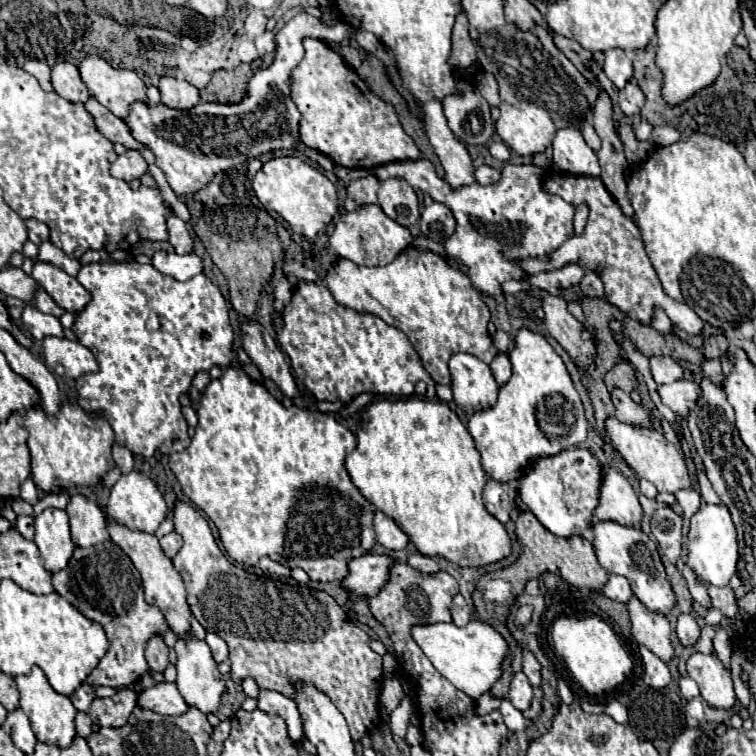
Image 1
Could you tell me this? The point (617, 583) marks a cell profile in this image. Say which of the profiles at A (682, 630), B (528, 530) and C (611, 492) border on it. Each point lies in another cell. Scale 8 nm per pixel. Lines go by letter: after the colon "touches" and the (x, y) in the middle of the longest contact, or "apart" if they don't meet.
A: apart
B: touches (605, 582)
C: apart

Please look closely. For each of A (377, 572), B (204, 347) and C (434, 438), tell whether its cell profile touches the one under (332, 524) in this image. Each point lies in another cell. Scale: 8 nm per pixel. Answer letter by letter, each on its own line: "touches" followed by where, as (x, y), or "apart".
A: touches (349, 562)
B: touches (182, 449)
C: touches (351, 478)

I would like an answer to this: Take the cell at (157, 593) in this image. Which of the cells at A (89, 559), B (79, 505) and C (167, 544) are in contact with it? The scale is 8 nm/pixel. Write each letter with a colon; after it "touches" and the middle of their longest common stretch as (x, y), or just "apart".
A: touches (141, 582)
B: touches (107, 529)
C: touches (163, 550)

